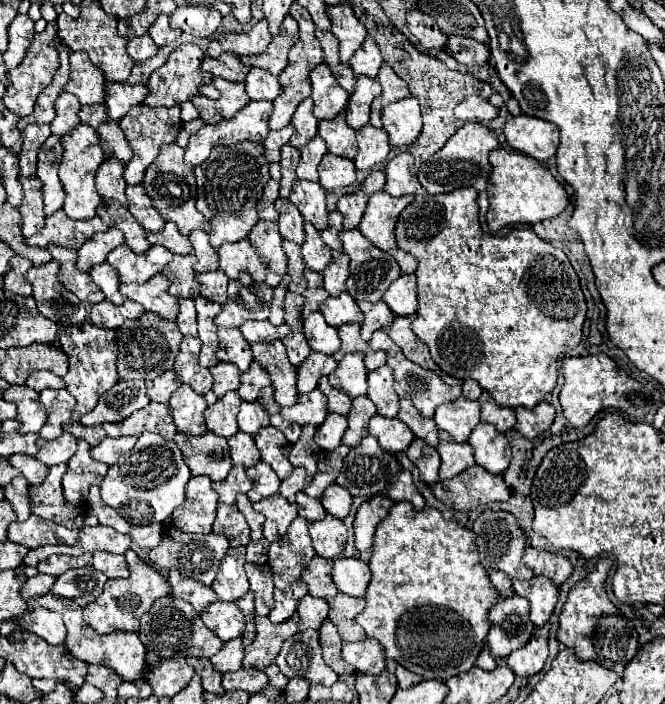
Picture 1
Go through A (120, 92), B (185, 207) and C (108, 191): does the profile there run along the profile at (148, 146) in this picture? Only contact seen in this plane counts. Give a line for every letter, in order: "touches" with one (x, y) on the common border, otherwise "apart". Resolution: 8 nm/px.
A: touches (129, 110)
B: touches (155, 158)
C: touches (123, 175)

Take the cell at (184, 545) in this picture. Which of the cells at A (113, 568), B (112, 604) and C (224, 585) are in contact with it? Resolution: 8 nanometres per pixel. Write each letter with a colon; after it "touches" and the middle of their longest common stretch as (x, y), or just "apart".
A: apart
B: touches (157, 568)
C: touches (218, 566)

